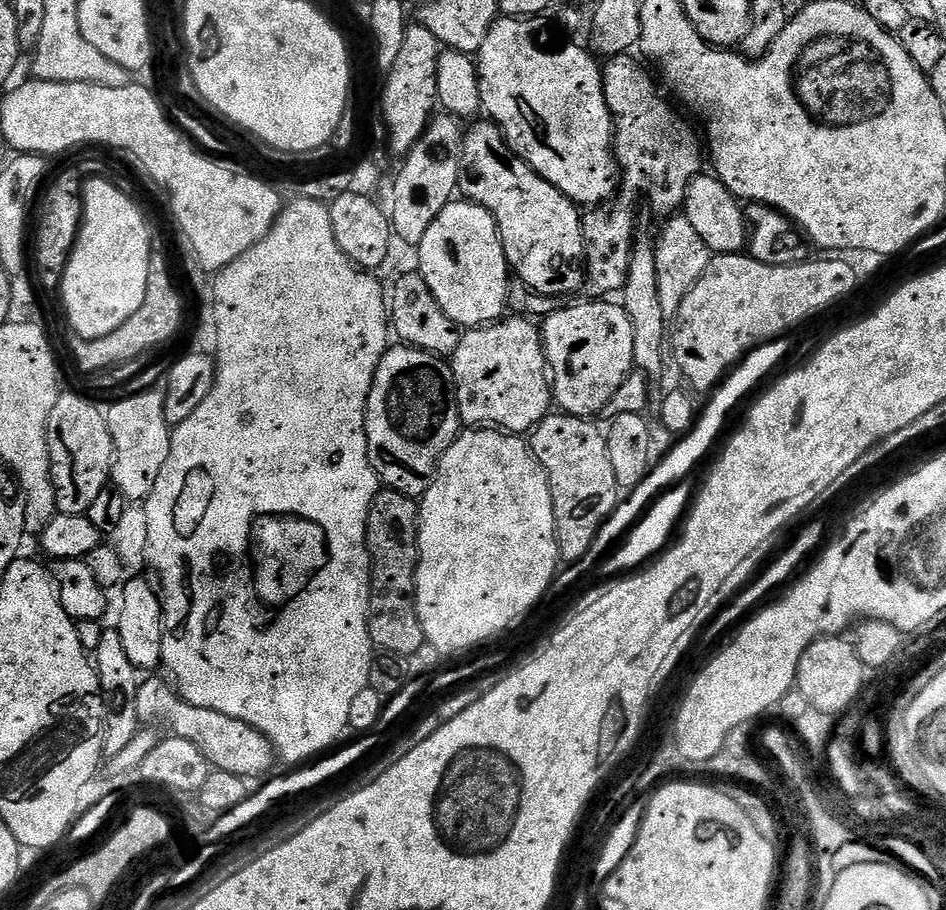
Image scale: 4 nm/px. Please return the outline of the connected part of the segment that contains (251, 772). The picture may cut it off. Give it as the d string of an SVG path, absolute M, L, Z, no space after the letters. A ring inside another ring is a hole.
M145 679L141 683L136 699L141 725L169 728L167 731L171 735L186 738L186 742L191 742L208 759L215 771L238 774L245 778L269 775L267 772L272 768L274 749L266 736L254 730L254 726L238 718L230 718L230 714L218 714L218 710L206 710L202 706L186 702L179 691L165 680Z

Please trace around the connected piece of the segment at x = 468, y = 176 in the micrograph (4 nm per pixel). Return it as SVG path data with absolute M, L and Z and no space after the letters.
M475 124L462 136L459 191L473 204L490 210L502 238L509 269L515 275L517 272L531 291L553 298L579 293L585 273L564 267L579 261L584 254L581 209L517 156L495 124Z

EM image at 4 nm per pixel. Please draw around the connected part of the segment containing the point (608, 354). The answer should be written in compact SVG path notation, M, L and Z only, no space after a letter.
M584 302L573 308L557 307L542 320L542 339L544 341L544 359L548 362L550 387L555 407L561 413L570 416L595 417L595 412L604 412L608 403L618 394L622 382L632 375L634 365L634 330L630 318L619 303Z

